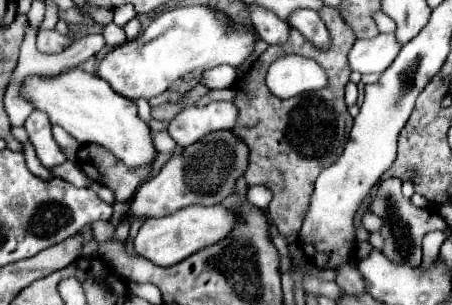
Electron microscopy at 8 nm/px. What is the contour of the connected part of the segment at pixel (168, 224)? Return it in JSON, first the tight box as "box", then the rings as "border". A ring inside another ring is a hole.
{"box":[133,205,235,267],"border":[[[191,205],[191,207],[185,207],[167,217],[147,219],[137,233],[133,247],[135,247],[137,255],[149,259],[151,263],[160,267],[171,267],[179,261],[183,261],[185,257],[193,255],[201,247],[221,241],[233,229],[233,225],[235,225],[235,215],[233,215],[233,211],[225,209],[223,205],[211,205],[211,207]]]}

